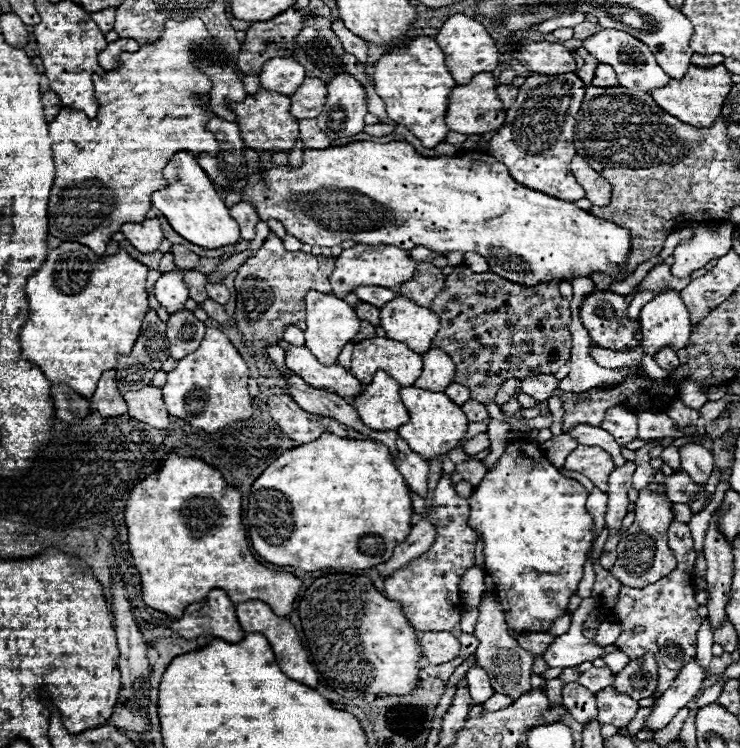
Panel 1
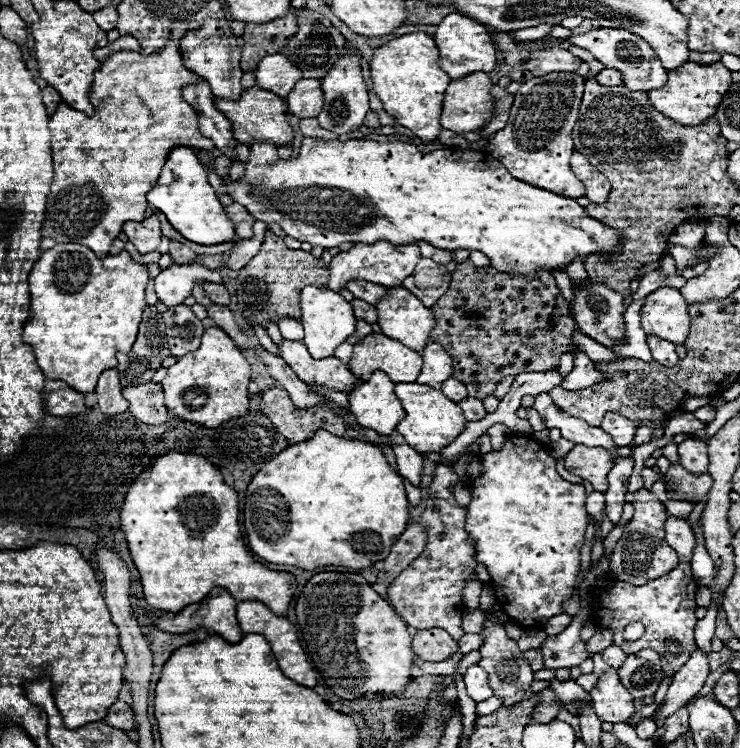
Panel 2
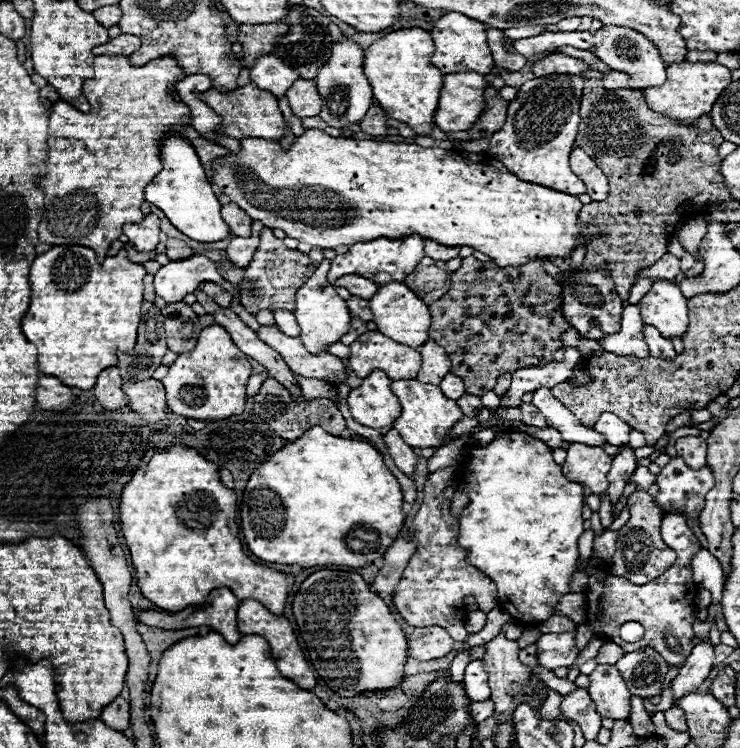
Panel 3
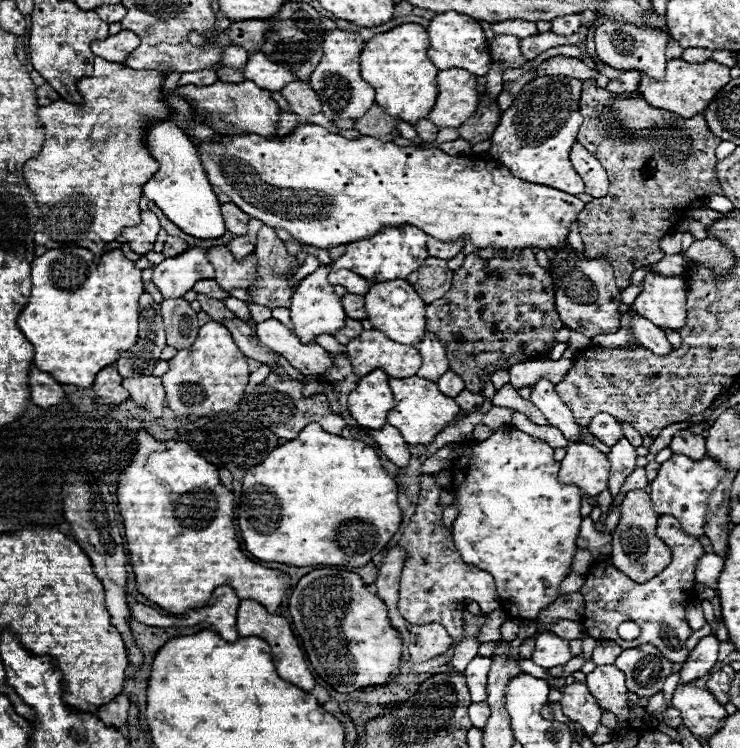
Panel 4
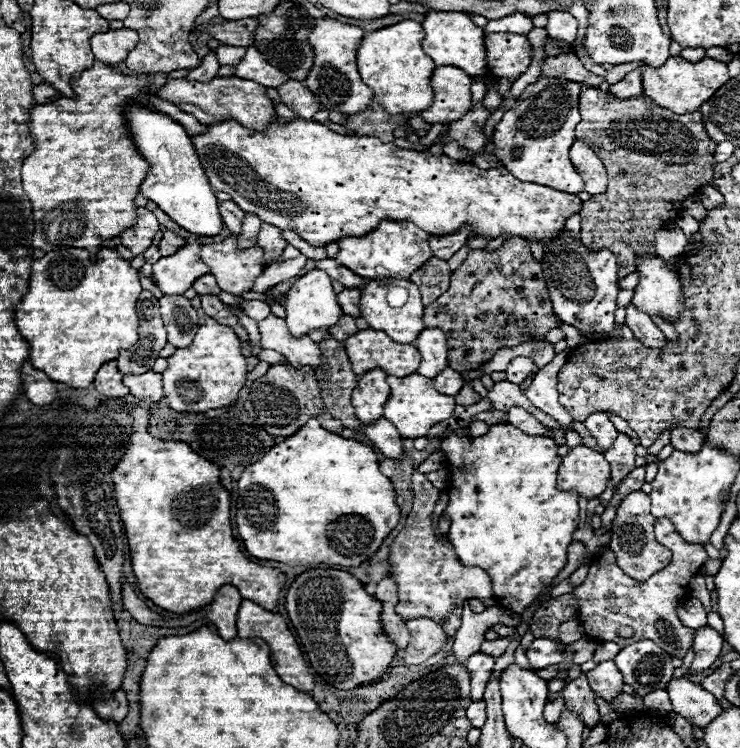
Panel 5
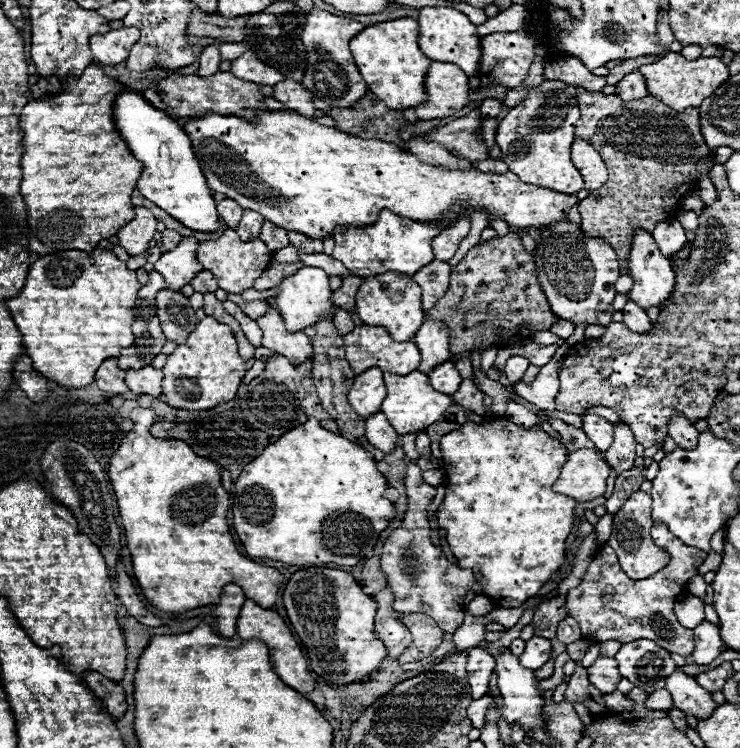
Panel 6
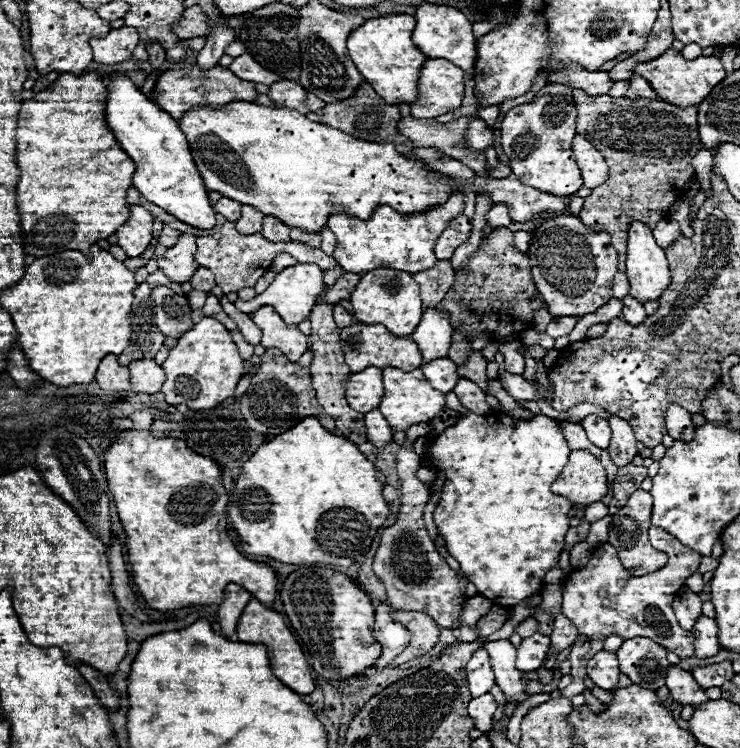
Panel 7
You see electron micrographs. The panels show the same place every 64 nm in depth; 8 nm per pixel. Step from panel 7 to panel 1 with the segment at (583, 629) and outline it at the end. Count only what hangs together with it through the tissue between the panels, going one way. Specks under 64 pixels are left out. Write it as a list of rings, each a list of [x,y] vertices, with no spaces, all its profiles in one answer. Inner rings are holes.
[[[672,522],[668,530],[668,544],[672,552],[676,554],[678,566],[674,572],[670,572],[666,578],[658,580],[656,584],[650,584],[646,588],[620,588],[618,604],[612,610],[612,616],[620,620],[624,632],[616,640],[618,648],[626,652],[632,660],[652,652],[658,662],[658,686],[654,692],[654,698],[660,698],[664,690],[676,680],[680,670],[696,656],[696,640],[698,640],[698,630],[704,618],[698,616],[698,602],[694,600],[694,582],[692,582],[692,566],[696,562],[696,552],[690,536],[690,528],[684,522]],[[636,626],[642,626],[644,632],[634,634],[632,630]]]

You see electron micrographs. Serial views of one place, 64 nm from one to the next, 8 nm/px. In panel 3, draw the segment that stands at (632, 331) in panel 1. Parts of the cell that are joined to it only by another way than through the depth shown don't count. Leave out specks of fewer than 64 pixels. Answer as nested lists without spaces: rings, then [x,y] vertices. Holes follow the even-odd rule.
[[[578,270],[566,274],[566,282],[562,284],[562,308],[564,318],[576,328],[584,338],[602,340],[610,334],[620,332],[622,320],[622,298],[616,294],[612,280],[608,280],[608,272],[600,270]]]

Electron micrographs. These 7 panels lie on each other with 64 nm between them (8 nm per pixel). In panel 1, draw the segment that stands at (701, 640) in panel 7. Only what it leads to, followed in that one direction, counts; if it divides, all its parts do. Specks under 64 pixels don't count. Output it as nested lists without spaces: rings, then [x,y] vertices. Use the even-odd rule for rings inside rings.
[[[696,660],[688,662],[680,670],[680,676],[672,682],[672,686],[660,696],[660,700],[654,702],[652,712],[646,716],[642,728],[652,730],[652,732],[662,730],[678,714],[680,708],[688,706],[688,702],[694,700],[694,696],[702,688],[704,678],[706,678],[706,674],[698,666],[698,662]]]

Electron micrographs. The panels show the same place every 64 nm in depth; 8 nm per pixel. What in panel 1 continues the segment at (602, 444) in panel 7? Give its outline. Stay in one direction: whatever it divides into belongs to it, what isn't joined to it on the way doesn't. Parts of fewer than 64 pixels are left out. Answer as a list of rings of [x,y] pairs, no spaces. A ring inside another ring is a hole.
[[[614,406],[606,410],[606,416],[600,424],[602,430],[610,432],[618,444],[628,444],[638,438],[638,418],[626,406]]]

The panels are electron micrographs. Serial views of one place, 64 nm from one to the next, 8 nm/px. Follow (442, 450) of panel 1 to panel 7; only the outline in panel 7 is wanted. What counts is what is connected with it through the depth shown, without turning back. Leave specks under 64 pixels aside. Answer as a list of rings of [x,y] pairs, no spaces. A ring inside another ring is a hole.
[[[384,368],[384,388],[386,388],[386,392],[384,392],[378,408],[386,416],[390,428],[396,432],[406,432],[414,424],[430,422],[446,408],[444,394],[434,390],[428,384],[428,380],[424,378],[420,368],[416,368],[412,372],[402,372],[398,368]]]

